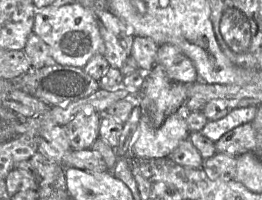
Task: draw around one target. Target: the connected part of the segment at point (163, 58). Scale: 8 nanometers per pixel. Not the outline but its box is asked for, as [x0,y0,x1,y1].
[156,45,199,84]

